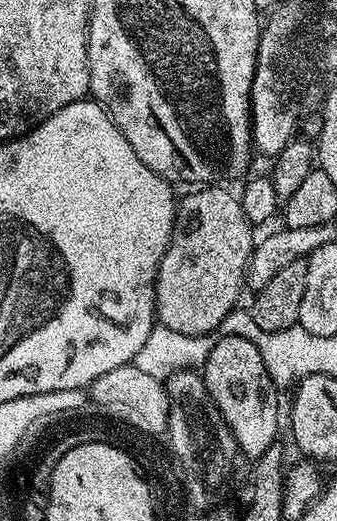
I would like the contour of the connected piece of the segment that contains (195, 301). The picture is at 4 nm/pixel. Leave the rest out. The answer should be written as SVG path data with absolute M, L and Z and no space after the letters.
M199 187L188 197L180 196L175 206L175 222L171 231L171 238L167 244L165 255L159 264L159 270L155 273L155 316L158 324L169 327L169 331L181 331L181 335L189 335L190 337L206 337L214 334L214 329L218 330L222 326L223 321L231 314L232 309L236 308L239 297L239 288L242 290L245 285L245 274L247 271L247 260L251 258L253 248L253 237L251 241L251 233L253 227L245 219L245 215L239 206L238 196L234 192L226 193L223 187Z

